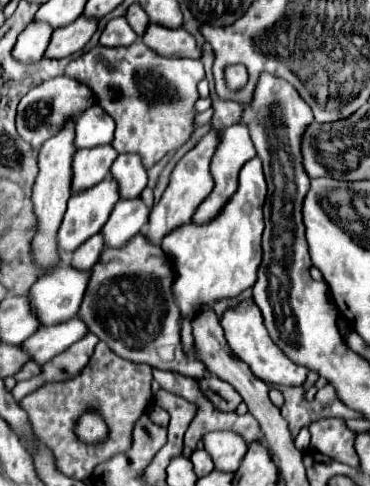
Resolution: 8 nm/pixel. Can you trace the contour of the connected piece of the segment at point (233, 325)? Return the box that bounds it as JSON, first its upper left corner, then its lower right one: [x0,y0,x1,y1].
[220,299,308,387]

